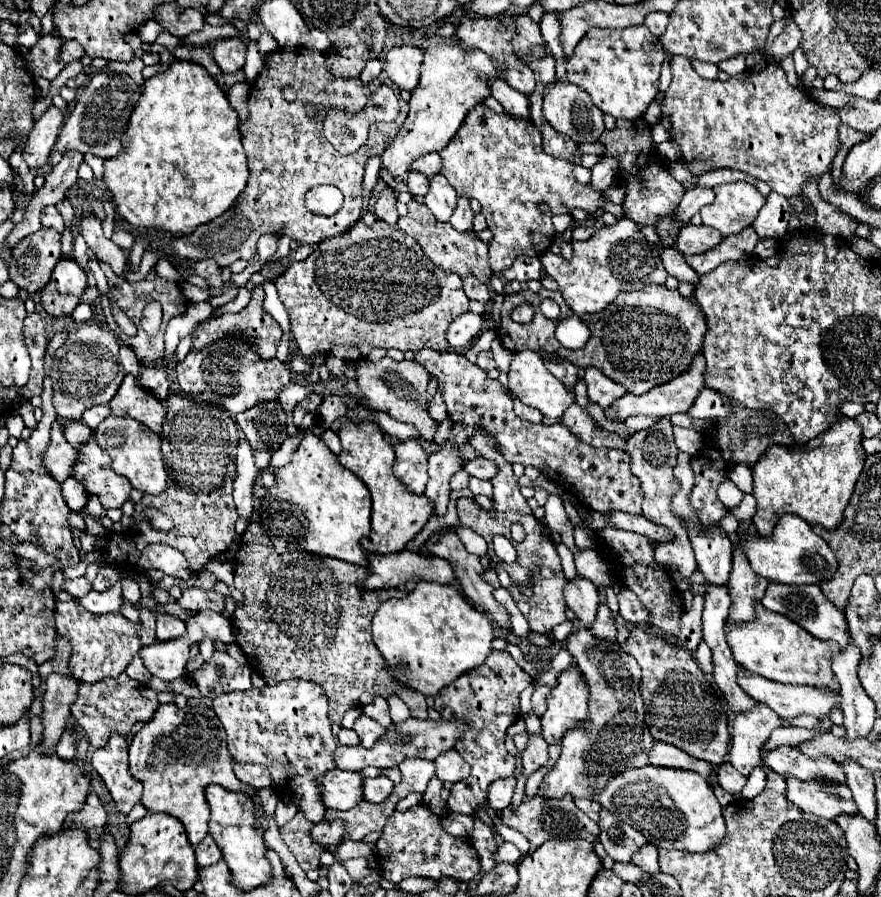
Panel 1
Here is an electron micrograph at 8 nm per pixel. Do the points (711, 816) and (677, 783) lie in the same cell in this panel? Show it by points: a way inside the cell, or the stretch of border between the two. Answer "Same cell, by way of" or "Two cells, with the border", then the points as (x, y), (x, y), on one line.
Same cell, by way of (693, 802)

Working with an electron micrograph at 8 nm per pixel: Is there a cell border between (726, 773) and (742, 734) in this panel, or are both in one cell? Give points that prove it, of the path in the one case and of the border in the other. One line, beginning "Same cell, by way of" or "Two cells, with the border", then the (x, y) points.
Two cells, with the border (727, 759), (728, 762), (731, 763), (731, 765), (733, 765), (735, 769), (737, 769), (737, 771), (740, 771), (743, 775), (747, 776)

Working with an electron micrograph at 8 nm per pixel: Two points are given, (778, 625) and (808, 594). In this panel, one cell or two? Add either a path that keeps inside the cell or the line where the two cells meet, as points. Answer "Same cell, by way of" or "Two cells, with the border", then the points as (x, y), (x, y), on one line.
Two cells, with the border (762, 604), (765, 609), (795, 621), (797, 625), (811, 633), (813, 637), (837, 642), (840, 648)

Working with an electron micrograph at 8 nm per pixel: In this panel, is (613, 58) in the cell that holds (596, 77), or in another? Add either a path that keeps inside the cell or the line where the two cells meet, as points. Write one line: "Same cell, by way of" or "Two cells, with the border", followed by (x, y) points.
Same cell, by way of (606, 67)

